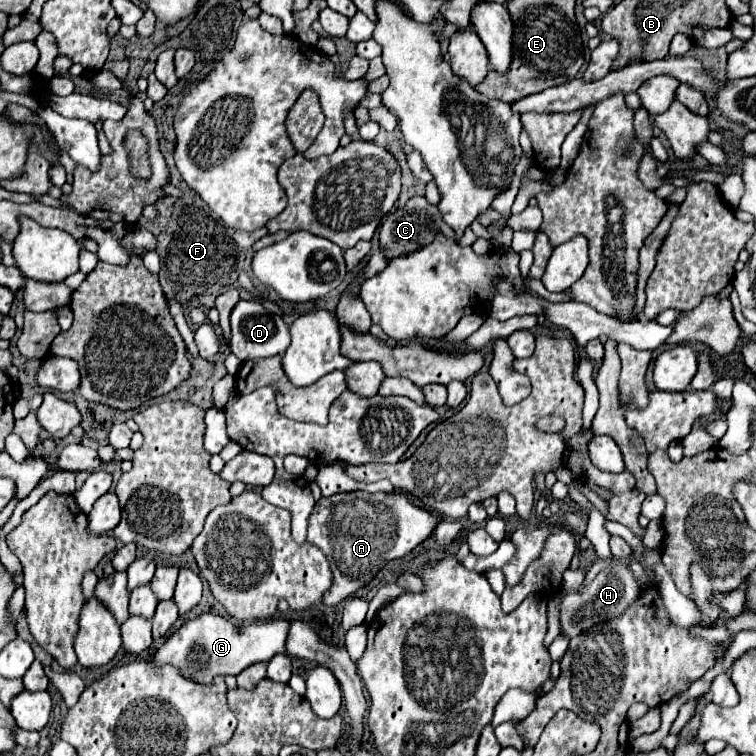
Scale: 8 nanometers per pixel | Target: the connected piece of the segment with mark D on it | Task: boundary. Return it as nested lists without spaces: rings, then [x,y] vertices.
[[[241,299],[235,309],[231,311],[231,351],[241,359],[257,359],[257,357],[271,357],[279,355],[289,347],[289,329],[277,313],[267,311],[261,303]]]

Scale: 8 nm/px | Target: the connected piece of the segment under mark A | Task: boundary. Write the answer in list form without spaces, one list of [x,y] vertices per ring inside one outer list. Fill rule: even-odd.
[[[351,491],[321,497],[309,517],[307,541],[317,545],[331,563],[335,581],[323,595],[325,605],[337,605],[359,587],[367,585],[387,561],[405,557],[423,543],[439,523],[429,511],[415,507],[403,493],[365,493]]]

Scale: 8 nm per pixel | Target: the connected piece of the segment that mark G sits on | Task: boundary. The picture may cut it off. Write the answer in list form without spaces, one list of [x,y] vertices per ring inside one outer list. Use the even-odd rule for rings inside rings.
[[[203,613],[197,619],[187,621],[169,637],[167,643],[155,653],[153,663],[173,665],[181,671],[183,677],[195,679],[201,685],[211,685],[213,679],[219,675],[239,675],[253,663],[269,661],[273,655],[285,653],[287,631],[287,619],[269,619],[239,627],[221,615]]]

